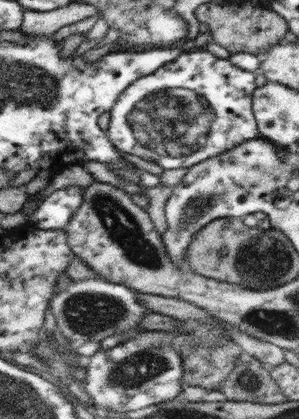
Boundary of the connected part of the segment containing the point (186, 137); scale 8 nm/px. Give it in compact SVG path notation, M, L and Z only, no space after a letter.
M205 48L187 49L173 61L159 67L159 70L135 80L123 90L115 105L109 110L110 123L105 131L106 135L119 151L157 163L164 170L190 168L258 136L258 127L252 110L253 92L257 89L256 74L239 69L228 59L219 59Z

